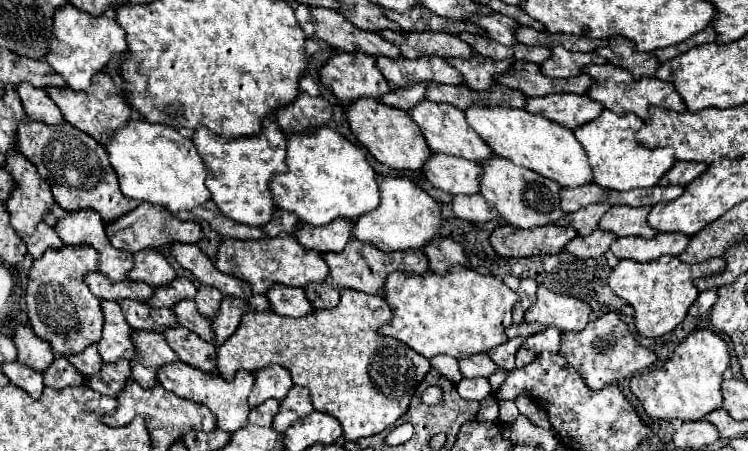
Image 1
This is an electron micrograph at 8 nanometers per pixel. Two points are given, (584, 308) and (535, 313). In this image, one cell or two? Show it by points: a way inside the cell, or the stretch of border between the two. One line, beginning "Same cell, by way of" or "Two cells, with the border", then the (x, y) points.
Same cell, by way of (560, 314)

